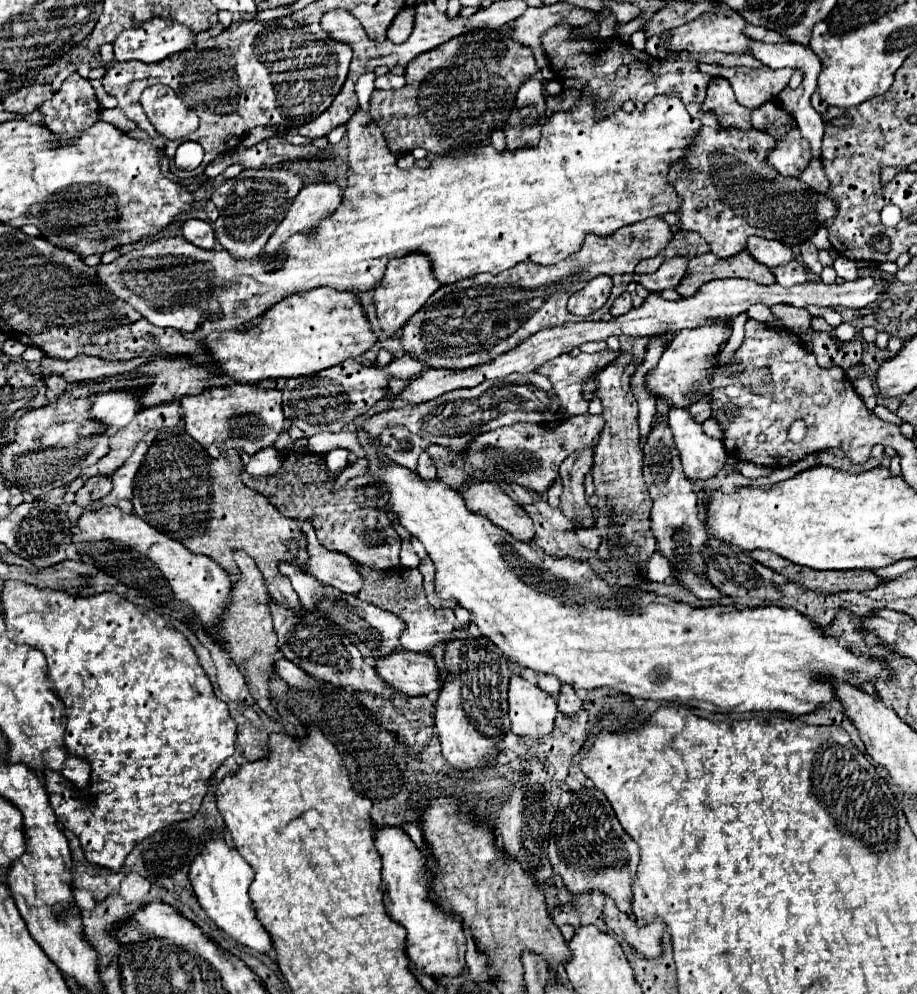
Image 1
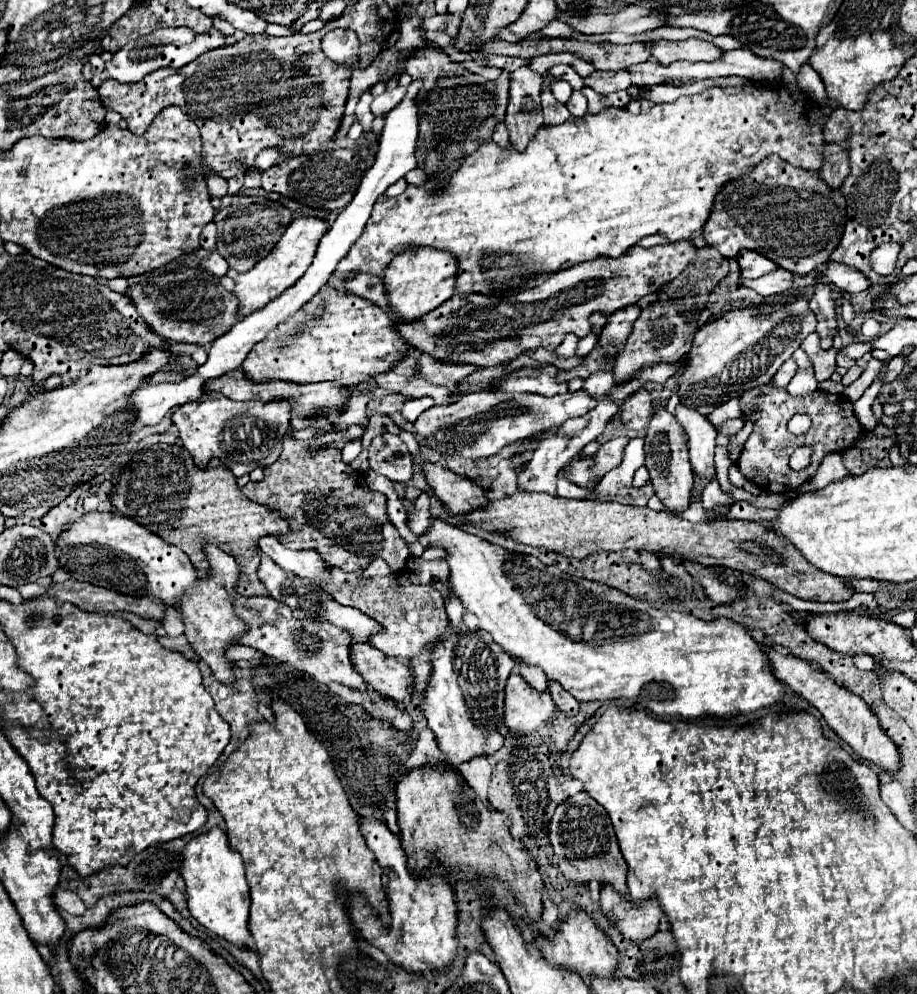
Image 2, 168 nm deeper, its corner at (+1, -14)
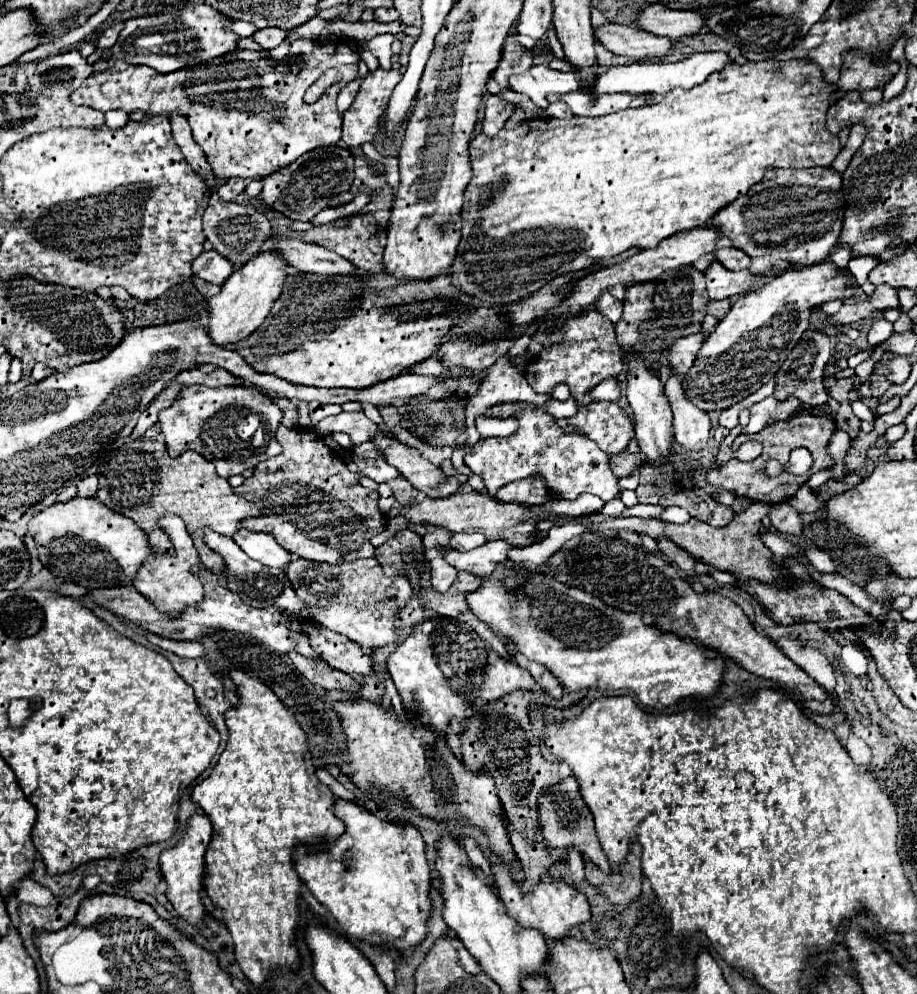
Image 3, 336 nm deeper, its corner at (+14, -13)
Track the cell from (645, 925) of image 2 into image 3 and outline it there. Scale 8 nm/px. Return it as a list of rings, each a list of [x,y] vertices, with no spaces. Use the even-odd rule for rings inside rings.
[[[632,841],[626,855],[624,871],[604,873],[594,863],[586,861],[586,879],[604,895],[612,905],[628,905],[640,895],[642,867],[640,867],[640,843]]]

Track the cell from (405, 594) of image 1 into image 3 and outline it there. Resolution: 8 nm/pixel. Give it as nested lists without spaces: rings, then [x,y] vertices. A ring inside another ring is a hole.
[[[294,557],[284,573],[296,595],[306,603],[308,617],[334,633],[346,635],[350,641],[372,651],[390,645],[398,637],[394,619],[398,611],[412,599],[410,581],[404,575],[384,575],[376,559],[358,559],[342,565],[328,565]]]

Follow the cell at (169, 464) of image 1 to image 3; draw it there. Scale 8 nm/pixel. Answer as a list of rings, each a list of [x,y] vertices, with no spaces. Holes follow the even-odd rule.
[[[130,441],[100,467],[98,477],[98,501],[130,517],[146,533],[152,547],[160,545],[158,549],[170,549],[168,539],[162,537],[156,527],[156,517],[160,517],[160,513],[176,513],[186,523],[200,561],[214,573],[222,571],[222,561],[220,557],[216,557],[216,553],[212,553],[212,549],[204,545],[204,529],[210,527],[216,533],[230,537],[232,533],[236,533],[244,517],[256,515],[256,507],[244,497],[236,495],[230,483],[218,477],[214,465],[200,453],[186,451],[178,457],[170,457],[166,445],[160,441]],[[156,537],[160,537],[160,541],[156,541]]]

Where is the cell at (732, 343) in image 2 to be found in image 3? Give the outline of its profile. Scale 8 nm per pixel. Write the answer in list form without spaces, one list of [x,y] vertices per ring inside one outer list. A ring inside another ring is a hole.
[[[826,261],[810,265],[808,269],[782,273],[760,289],[740,297],[704,341],[688,373],[688,381],[692,375],[692,383],[686,385],[686,397],[692,399],[696,407],[714,413],[756,393],[778,373],[788,353],[800,341],[808,327],[812,305],[836,299],[844,301],[854,295],[852,287],[854,281],[848,271]]]

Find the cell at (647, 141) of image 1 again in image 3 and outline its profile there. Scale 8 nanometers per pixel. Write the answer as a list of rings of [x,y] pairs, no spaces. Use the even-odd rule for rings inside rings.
[[[846,51],[842,61],[842,75],[838,83],[828,85],[822,77],[820,65],[814,65],[804,59],[790,59],[790,61],[776,61],[766,59],[760,63],[746,63],[746,65],[726,65],[722,71],[712,73],[704,83],[692,87],[692,89],[672,89],[660,103],[636,107],[636,109],[624,109],[612,115],[604,117],[574,117],[574,119],[552,119],[552,117],[536,117],[530,121],[524,121],[524,125],[506,131],[502,129],[498,135],[488,137],[480,133],[472,139],[470,145],[470,159],[472,159],[472,181],[466,187],[464,193],[464,209],[462,209],[462,241],[458,245],[458,255],[452,265],[452,283],[466,295],[474,297],[478,303],[484,305],[508,305],[516,303],[520,299],[526,299],[528,295],[542,289],[552,279],[586,271],[594,263],[602,259],[616,257],[632,247],[638,249],[652,249],[662,239],[686,231],[692,227],[706,225],[720,209],[736,201],[740,195],[746,195],[752,185],[762,181],[762,173],[766,169],[808,169],[808,167],[828,167],[840,153],[840,141],[838,135],[828,135],[826,129],[826,111],[832,105],[834,99],[830,95],[838,91],[866,91],[866,89],[882,89],[894,75],[886,69],[884,61],[876,61],[874,57],[862,55],[860,51]]]

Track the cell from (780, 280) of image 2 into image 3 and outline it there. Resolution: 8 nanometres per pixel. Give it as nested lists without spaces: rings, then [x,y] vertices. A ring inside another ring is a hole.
[[[712,261],[704,269],[704,275],[710,299],[730,299],[764,283],[764,277],[752,277],[748,271],[728,271],[718,261]]]

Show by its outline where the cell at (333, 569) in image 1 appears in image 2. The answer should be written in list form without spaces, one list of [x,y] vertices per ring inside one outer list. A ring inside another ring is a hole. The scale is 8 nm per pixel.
[[[263,536],[259,540],[259,548],[283,570],[293,572],[305,582],[319,584],[319,580],[329,580],[331,576],[329,566],[323,562],[321,554],[315,550],[289,550],[273,536]]]

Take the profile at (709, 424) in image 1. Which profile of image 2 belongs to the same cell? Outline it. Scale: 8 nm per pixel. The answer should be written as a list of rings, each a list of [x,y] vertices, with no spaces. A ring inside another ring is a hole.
[[[745,422],[745,426],[737,432],[737,434],[733,434],[733,436],[729,436],[729,442],[727,442],[727,452],[731,452],[731,450],[735,450],[735,448],[741,448],[745,442],[747,442],[747,438],[749,438],[749,434],[751,434],[751,426],[753,426],[753,422]]]

